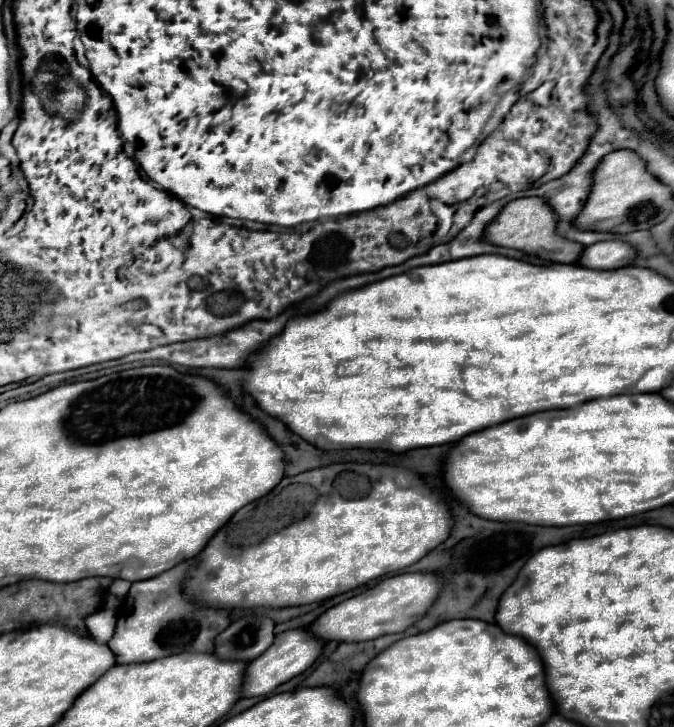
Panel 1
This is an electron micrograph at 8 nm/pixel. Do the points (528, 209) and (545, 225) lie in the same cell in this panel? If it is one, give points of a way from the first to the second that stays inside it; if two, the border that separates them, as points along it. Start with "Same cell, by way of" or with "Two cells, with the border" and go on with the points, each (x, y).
Same cell, by way of (541, 214)

